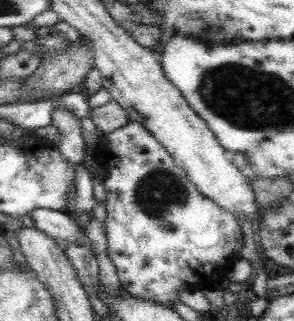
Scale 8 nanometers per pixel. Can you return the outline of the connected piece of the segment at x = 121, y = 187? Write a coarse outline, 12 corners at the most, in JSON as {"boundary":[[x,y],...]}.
{"boundary":[[130,117],[104,135],[107,252],[152,303],[218,284],[244,239]]}

